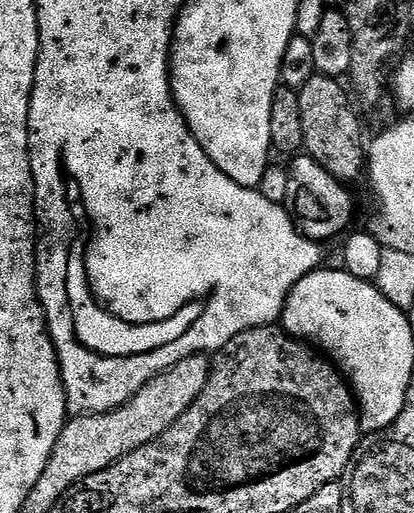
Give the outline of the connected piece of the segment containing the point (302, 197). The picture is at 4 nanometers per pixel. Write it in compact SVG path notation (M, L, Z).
M307 154L296 157L293 168L289 173L289 200L291 201L291 215L298 228L311 240L326 242L332 236L340 237L346 231L345 227L353 220L353 196L346 185L319 162L315 162Z

